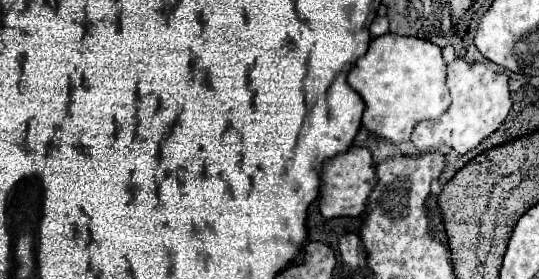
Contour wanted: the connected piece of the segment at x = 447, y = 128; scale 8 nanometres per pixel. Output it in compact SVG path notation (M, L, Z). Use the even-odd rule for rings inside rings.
M464 50L458 54L454 64L448 64L448 88L452 94L450 108L434 120L422 120L412 132L412 144L420 152L432 152L440 146L450 146L458 154L466 154L476 148L484 138L488 138L508 116L512 108L512 98L508 92L508 76L496 74L484 64L468 64L462 60Z

